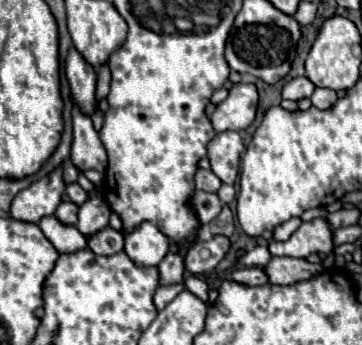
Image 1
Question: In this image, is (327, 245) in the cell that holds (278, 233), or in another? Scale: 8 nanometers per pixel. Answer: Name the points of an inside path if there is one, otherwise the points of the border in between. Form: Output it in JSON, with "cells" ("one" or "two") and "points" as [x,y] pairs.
{"cells":"two","points":[[273,241],[288,240],[291,237],[291,234],[293,234],[293,232],[295,232],[295,230],[299,228],[302,222]]}

